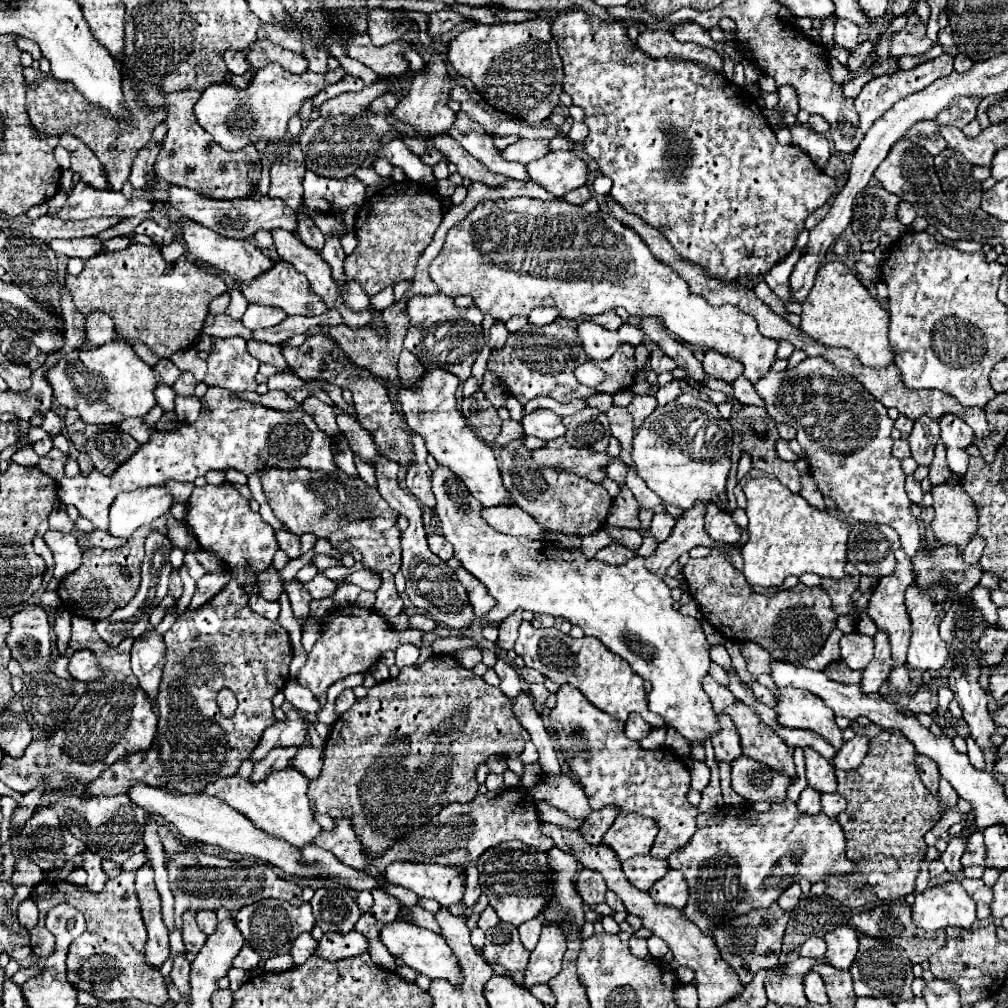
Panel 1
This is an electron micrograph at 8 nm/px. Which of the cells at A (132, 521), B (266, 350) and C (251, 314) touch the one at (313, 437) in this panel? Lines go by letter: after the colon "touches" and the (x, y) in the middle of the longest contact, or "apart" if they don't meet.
A: touches (127, 491)
B: apart
C: apart

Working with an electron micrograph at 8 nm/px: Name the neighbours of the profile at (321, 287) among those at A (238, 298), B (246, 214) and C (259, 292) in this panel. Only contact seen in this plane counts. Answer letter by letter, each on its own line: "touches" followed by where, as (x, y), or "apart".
A: apart
B: touches (283, 229)
C: touches (307, 280)

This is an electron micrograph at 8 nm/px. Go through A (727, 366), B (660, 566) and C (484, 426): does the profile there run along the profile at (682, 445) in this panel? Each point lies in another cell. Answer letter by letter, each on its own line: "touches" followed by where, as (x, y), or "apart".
A: apart
B: touches (694, 503)
C: apart

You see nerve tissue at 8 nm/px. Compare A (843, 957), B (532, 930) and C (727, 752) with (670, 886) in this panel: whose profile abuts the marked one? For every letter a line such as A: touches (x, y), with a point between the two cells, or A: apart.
A: apart
B: apart
C: apart

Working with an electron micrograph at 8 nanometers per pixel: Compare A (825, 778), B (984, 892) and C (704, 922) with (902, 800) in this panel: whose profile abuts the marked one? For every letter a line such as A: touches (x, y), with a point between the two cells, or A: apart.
A: touches (836, 780)
B: apart
C: touches (844, 854)

